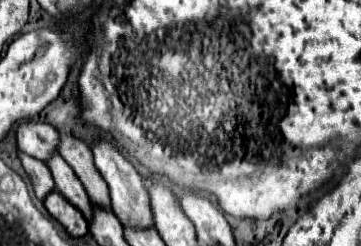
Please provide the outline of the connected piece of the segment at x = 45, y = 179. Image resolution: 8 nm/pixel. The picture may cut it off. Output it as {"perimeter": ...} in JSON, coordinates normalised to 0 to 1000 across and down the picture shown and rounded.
{"perimeter":[[[61,614],[50,622],[50,638],[55,638],[61,679],[72,687],[83,736],[89,736],[89,760],[94,760],[94,785],[100,785],[105,809],[122,809],[127,785],[150,776],[150,736],[144,736],[144,711],[139,711],[122,654],[111,654],[100,638],[83,638],[83,630],[61,622]]]}

